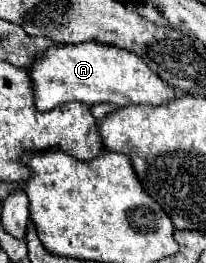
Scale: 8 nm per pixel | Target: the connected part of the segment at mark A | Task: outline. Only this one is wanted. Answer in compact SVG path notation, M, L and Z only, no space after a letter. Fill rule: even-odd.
M102 43L52 45L34 57L28 75L34 83L34 105L38 111L50 111L56 105L70 101L80 101L86 105L116 103L118 107L126 107L136 103L162 105L176 97L174 89L156 77L156 73L150 73L148 65L140 57Z

